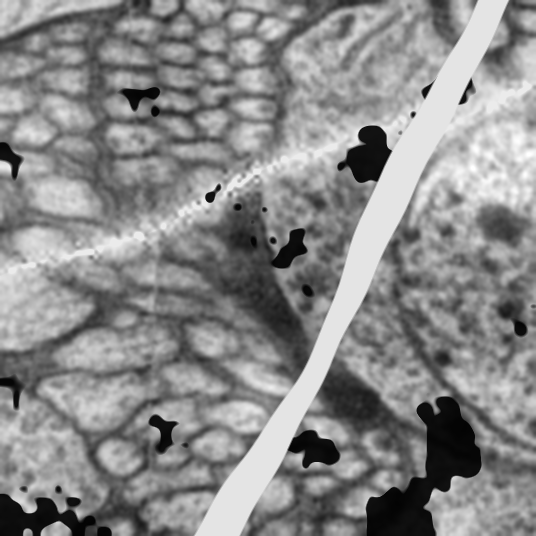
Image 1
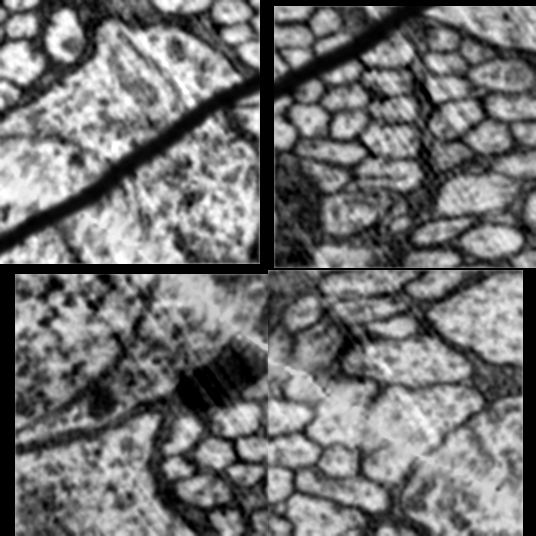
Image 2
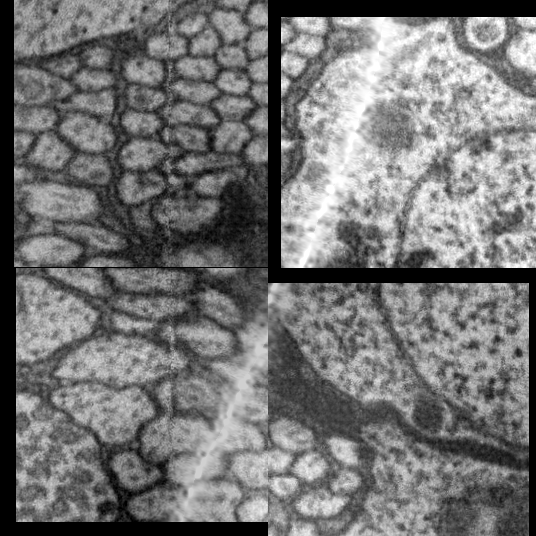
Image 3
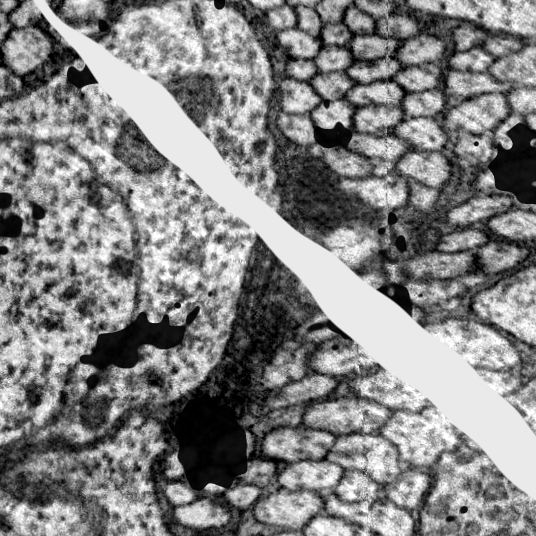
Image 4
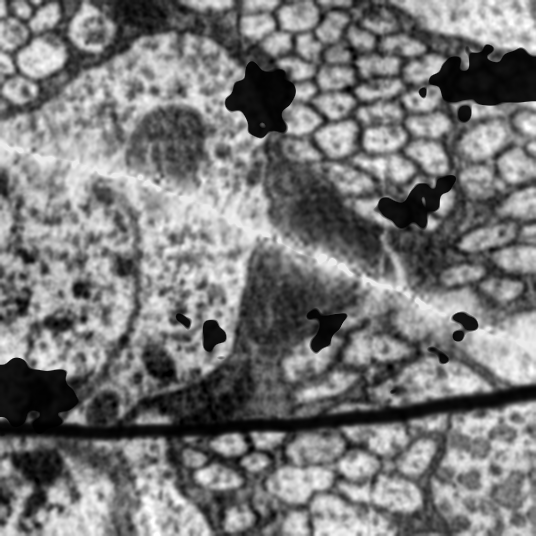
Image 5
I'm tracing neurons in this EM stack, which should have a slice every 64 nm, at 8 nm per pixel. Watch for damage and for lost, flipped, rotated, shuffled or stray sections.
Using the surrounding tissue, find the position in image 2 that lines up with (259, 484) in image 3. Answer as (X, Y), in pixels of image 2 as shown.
(271, 500)

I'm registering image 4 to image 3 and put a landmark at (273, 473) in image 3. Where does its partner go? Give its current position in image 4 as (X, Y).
(245, 483)

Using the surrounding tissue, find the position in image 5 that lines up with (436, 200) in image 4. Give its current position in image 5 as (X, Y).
(431, 228)

